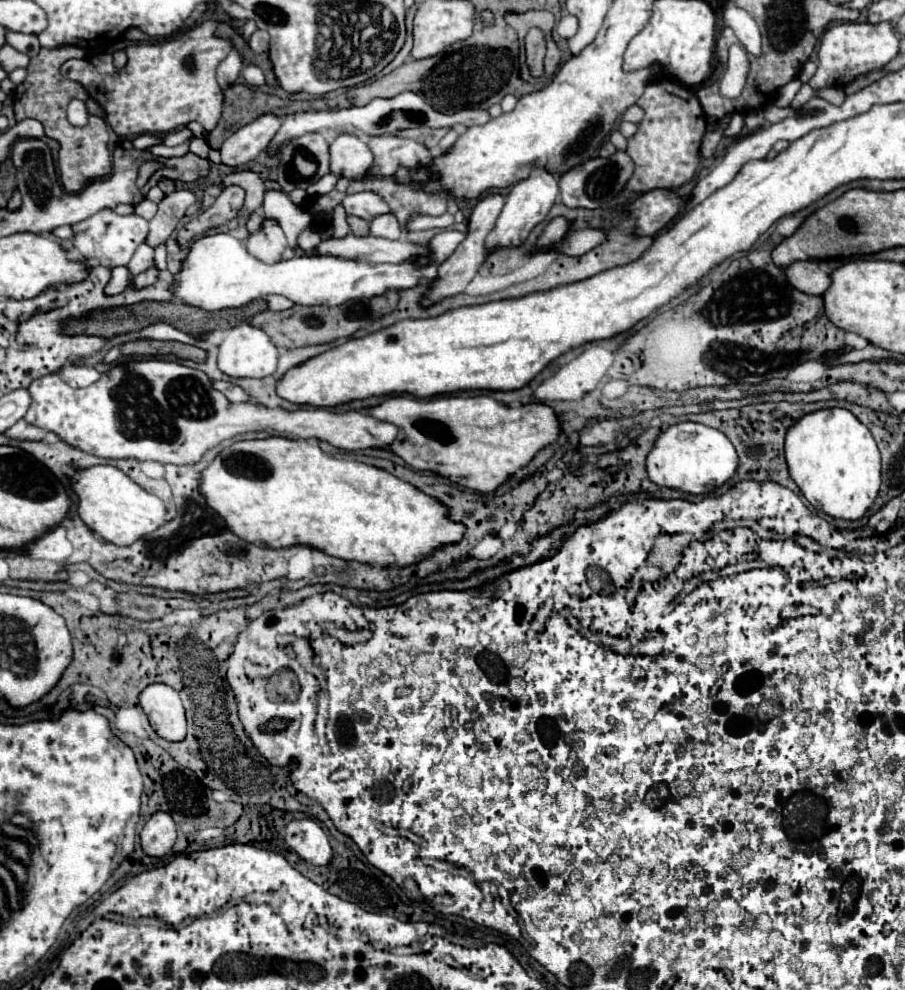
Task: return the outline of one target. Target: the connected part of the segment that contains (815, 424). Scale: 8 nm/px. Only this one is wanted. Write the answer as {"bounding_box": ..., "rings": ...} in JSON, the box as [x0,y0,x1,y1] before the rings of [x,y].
{"bounding_box":[785,409,881,519],"rings":[[[819,409],[803,415],[785,435],[791,479],[819,511],[839,519],[861,519],[881,485],[881,455],[871,431],[849,409]]]}

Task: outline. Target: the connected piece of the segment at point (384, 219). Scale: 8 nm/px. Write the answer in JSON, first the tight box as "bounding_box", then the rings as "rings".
{"bounding_box":[369,213,401,237],"rings":[[[385,213],[385,215],[377,215],[375,219],[369,221],[369,231],[373,235],[381,235],[381,237],[397,237],[401,233],[401,227],[393,213]]]}

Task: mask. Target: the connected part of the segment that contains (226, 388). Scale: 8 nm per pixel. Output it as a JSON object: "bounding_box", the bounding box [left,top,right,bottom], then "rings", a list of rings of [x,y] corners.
{"bounding_box":[213,381,251,403],"rings":[[[215,381],[213,387],[215,387],[217,391],[221,391],[231,403],[241,403],[241,401],[249,401],[249,399],[251,399],[245,389],[241,389],[239,385],[233,385],[233,383],[229,383],[229,381]]]}

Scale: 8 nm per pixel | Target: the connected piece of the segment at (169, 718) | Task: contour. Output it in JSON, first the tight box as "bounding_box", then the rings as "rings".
{"bounding_box":[139,683,185,741],"rings":[[[165,683],[147,685],[139,695],[139,703],[159,737],[167,741],[181,741],[185,737],[185,709],[173,687]]]}

